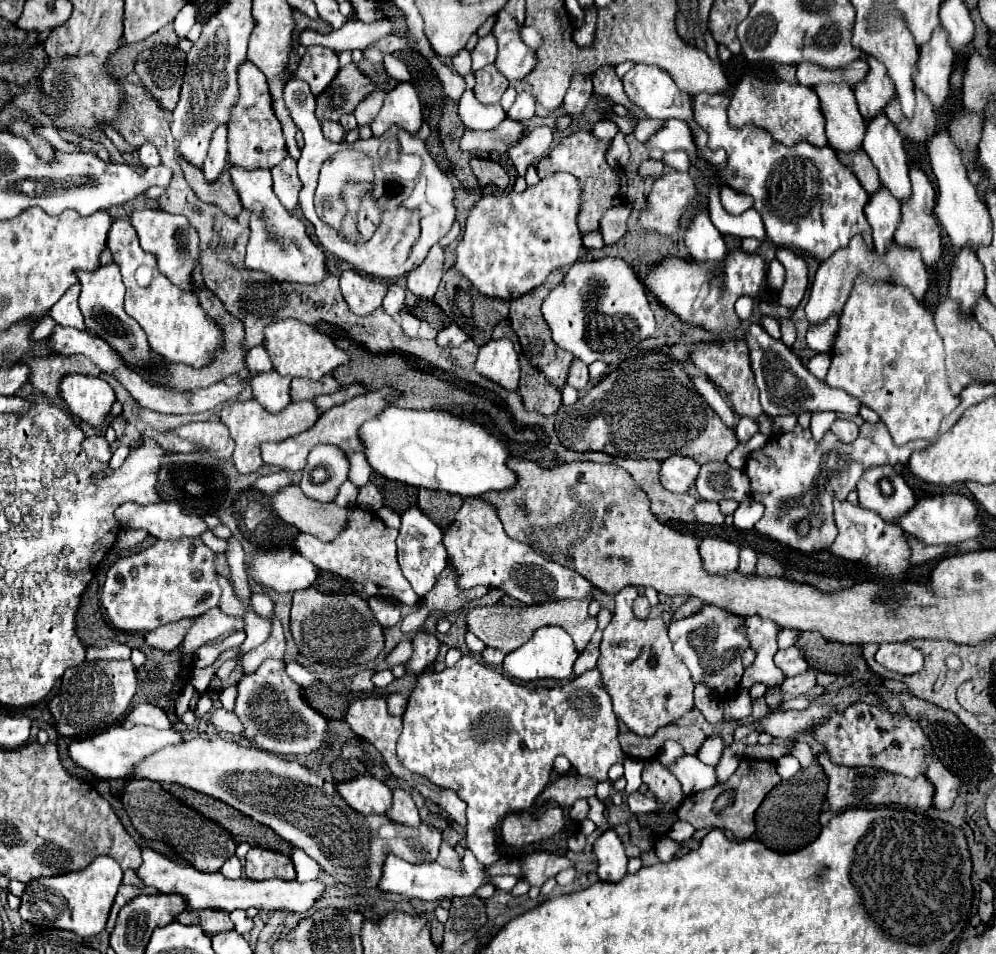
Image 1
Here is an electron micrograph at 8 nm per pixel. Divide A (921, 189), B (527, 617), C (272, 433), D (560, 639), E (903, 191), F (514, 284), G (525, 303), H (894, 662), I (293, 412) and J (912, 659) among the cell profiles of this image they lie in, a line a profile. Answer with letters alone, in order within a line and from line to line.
A
B
C I
D
E
F
G
H J

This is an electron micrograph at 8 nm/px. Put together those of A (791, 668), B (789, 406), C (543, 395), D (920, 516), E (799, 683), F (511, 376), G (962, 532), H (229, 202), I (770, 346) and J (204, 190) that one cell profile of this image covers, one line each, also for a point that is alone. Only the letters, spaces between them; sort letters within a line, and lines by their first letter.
A
B I
C
D G
E
F
H J

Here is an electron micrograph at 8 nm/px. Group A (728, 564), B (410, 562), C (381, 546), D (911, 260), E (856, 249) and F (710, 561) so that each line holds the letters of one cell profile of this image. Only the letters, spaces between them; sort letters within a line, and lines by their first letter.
A F
B
C
D E

